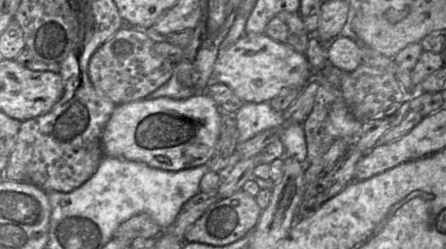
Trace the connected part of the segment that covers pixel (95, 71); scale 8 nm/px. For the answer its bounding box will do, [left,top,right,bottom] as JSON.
[88,26,175,105]

